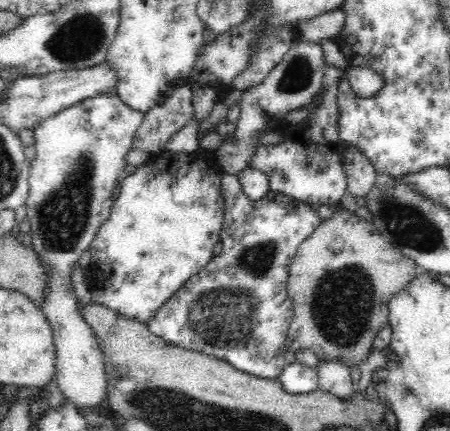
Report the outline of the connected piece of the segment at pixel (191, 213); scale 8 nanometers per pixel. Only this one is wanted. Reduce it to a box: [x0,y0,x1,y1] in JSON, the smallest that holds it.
[87,149,225,324]

